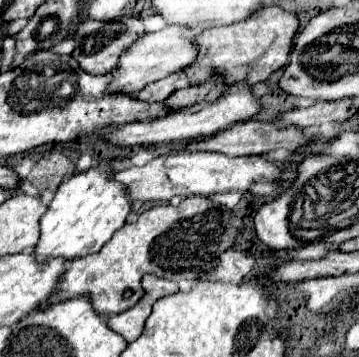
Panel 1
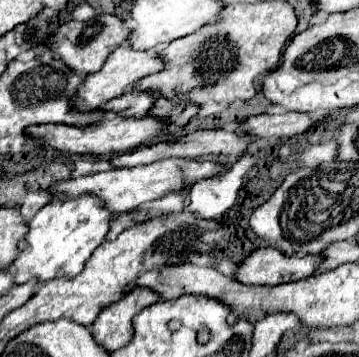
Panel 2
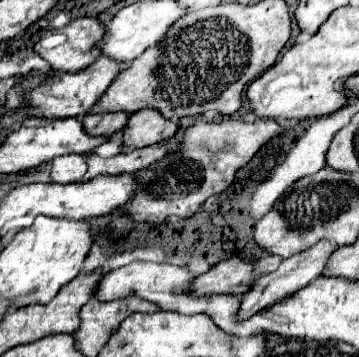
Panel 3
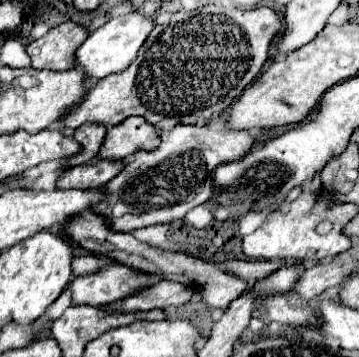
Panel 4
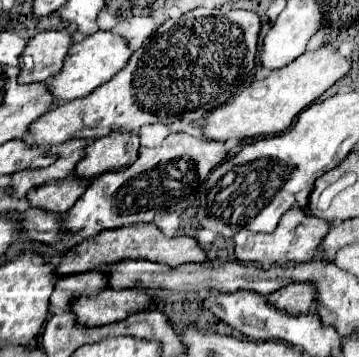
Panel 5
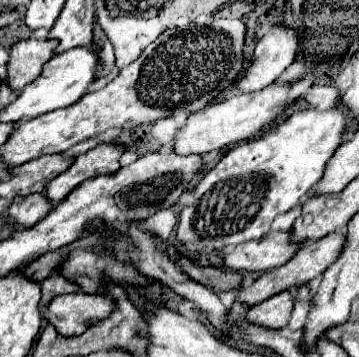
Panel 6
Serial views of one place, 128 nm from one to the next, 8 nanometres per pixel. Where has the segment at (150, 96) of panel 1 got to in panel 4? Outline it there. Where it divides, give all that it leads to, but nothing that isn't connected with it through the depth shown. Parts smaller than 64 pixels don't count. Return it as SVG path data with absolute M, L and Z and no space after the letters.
M84 124L84 128L76 130L76 140L82 144L82 152L78 156L72 156L68 166L78 166L78 164L86 164L90 160L94 160L98 156L98 148L102 148L104 138L106 138L108 128L100 126L100 124Z

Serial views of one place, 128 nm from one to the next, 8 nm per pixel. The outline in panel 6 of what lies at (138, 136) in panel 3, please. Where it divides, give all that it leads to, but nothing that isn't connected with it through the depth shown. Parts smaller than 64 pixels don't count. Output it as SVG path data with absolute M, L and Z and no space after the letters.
M98 144L96 148L88 150L86 154L80 154L74 164L62 172L56 180L52 180L46 186L46 196L54 202L60 204L72 188L76 188L80 182L92 176L102 176L102 174L114 174L120 170L120 156L124 154L122 144Z

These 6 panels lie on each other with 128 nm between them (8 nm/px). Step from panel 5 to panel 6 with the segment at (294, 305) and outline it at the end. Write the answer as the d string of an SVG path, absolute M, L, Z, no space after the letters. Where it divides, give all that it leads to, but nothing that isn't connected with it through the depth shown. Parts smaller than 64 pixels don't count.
M280 292L276 296L270 296L268 300L252 306L246 318L254 324L262 324L262 326L270 326L270 328L284 328L290 320L292 310L294 310L292 294Z

